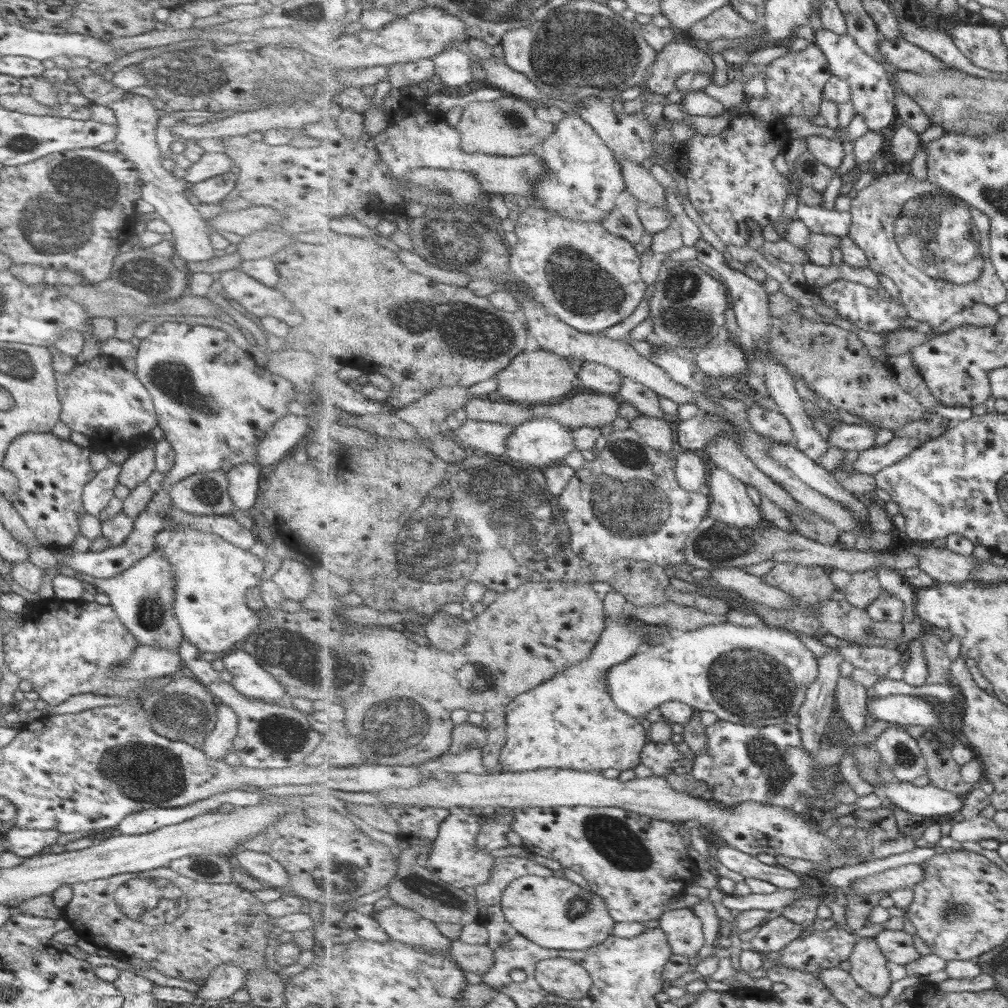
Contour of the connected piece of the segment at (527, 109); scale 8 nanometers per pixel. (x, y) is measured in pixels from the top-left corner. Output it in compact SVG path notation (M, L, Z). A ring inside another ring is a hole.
M511 95L493 100L492 102L470 102L463 106L461 121L456 125L456 129L462 134L461 149L467 153L485 153L493 156L524 156L531 155L542 146L547 145L547 141L554 137L556 125L541 120L534 112L534 106L522 99Z

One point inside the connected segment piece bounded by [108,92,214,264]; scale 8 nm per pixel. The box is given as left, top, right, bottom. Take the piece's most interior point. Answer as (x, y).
(136, 118)

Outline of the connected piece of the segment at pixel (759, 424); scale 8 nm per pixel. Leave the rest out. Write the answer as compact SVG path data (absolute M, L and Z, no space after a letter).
M750 403L745 415L751 421L753 428L770 439L770 442L795 443L792 424L777 409L772 411L768 410L767 406L761 408L761 406Z

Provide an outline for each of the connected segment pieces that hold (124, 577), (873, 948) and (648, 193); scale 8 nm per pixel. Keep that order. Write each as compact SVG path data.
M153 550L147 557L137 561L119 575L107 580L97 580L94 577L91 582L99 592L108 596L108 605L138 645L178 650L182 635L173 614L174 575L171 573L169 561L163 559L159 551Z
M873 937L858 939L856 950L849 957L850 974L853 979L877 998L883 998L891 990L891 972L887 968L889 960Z
M629 159L622 160L622 168L628 184L627 191L633 193L640 202L648 202L654 207L667 206L665 188L655 180L649 169Z

